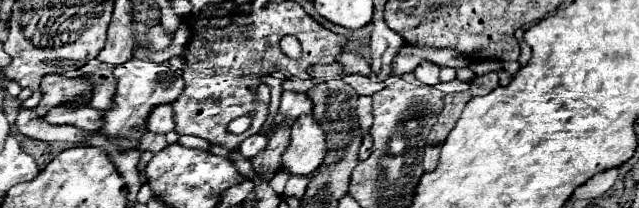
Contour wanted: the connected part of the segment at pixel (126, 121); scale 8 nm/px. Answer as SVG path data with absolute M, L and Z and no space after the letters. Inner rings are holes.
M134 57L122 65L116 65L114 75L118 79L114 107L104 113L102 131L106 133L106 137L120 143L124 149L134 149L134 143L146 133L144 125L148 113L156 105L176 101L178 95L184 91L184 79L176 71L172 71L166 63L154 63L154 61L134 59Z

